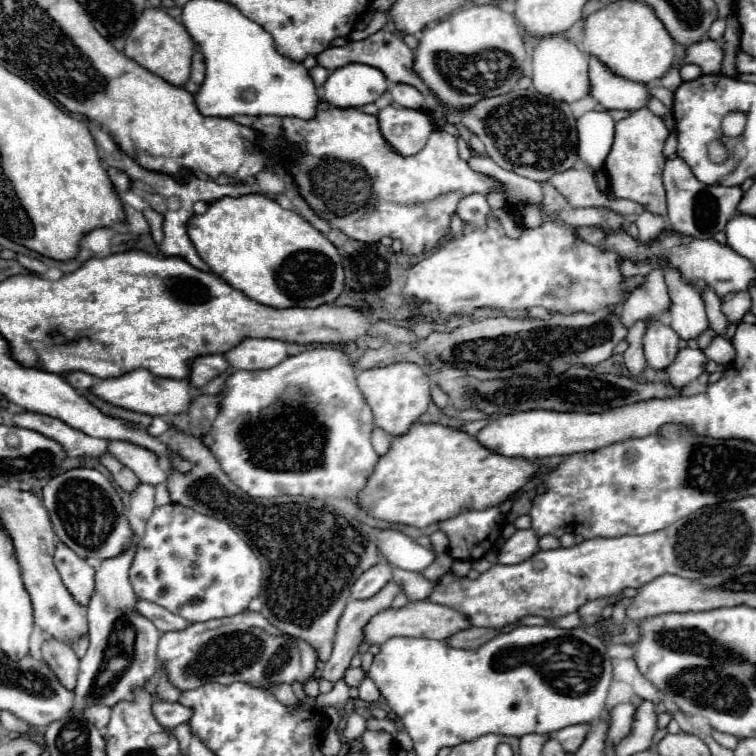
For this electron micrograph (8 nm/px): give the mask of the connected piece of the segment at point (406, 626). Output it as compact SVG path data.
M410 601L400 609L384 609L376 613L366 625L364 625L364 643L368 645L382 645L392 637L426 637L426 639L446 639L446 635L452 635L454 631L462 631L462 627L470 627L470 621L460 611L454 611L446 605L438 605L432 601Z

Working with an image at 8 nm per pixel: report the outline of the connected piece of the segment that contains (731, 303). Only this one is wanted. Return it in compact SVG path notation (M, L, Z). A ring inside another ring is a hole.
M748 293L728 295L726 301L722 303L722 311L730 319L730 323L740 323L742 317L750 311L750 295Z

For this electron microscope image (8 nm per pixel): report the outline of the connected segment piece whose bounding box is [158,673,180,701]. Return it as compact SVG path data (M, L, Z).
M160 673L160 683L158 683L158 699L164 701L178 701L180 691L174 691L174 687L170 687L170 683L166 683L166 675Z

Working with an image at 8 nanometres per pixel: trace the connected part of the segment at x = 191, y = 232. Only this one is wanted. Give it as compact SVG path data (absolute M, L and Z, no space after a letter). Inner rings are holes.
M252 193L212 201L206 213L194 215L188 221L188 237L214 275L222 277L226 283L230 283L234 289L242 291L256 303L278 309L318 307L324 303L334 303L344 291L344 269L336 247L304 217L280 207L274 199L266 195Z

